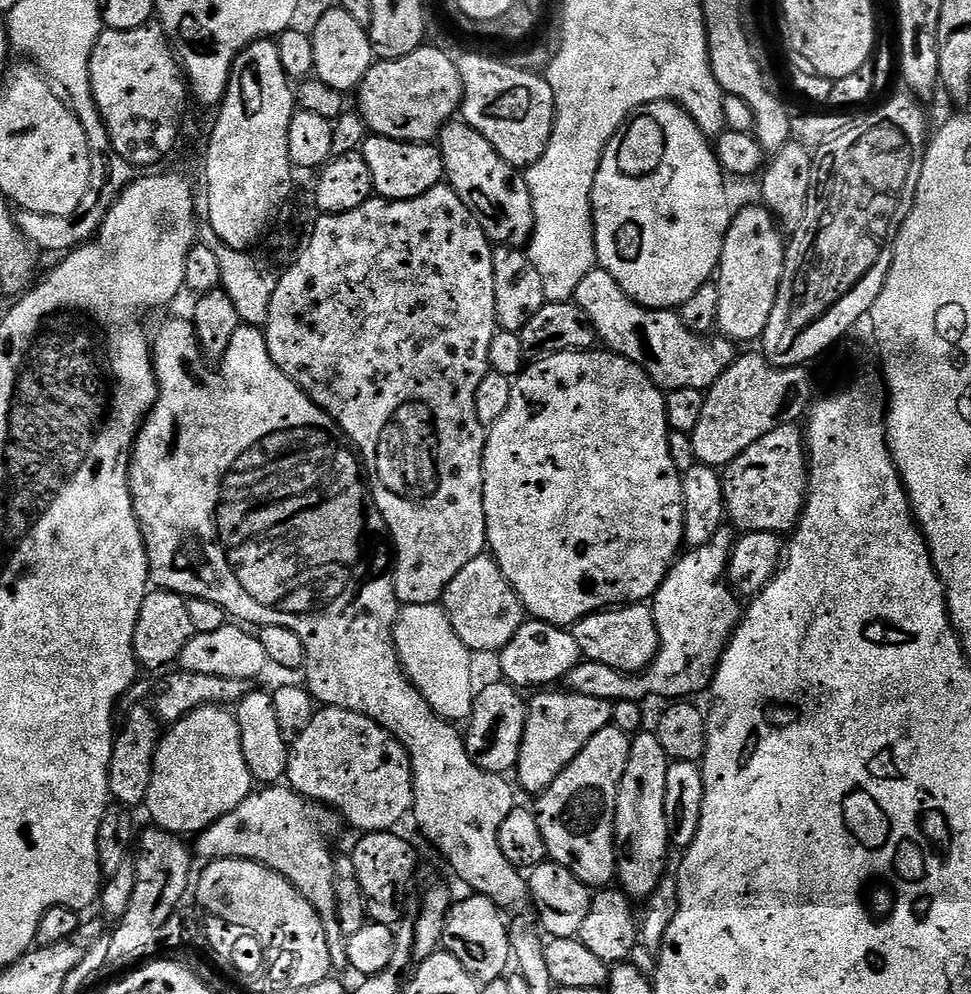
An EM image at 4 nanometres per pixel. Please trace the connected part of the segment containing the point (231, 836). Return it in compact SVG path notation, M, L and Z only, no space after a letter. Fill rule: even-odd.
M264 786L259 790L253 791L251 796L248 796L241 802L238 806L234 806L234 810L230 810L230 814L226 814L222 818L218 818L218 822L214 822L211 824L205 832L199 833L195 837L196 840L196 848L194 844L194 852L197 857L205 856L203 859L205 861L211 862L214 860L253 860L254 862L258 862L262 866L266 866L270 870L274 870L277 872L279 876L285 876L285 878L290 881L294 887L300 891L305 898L310 902L310 906L314 906L314 910L318 915L320 915L320 921L322 922L322 926L326 930L326 946L330 946L330 958L332 959L332 972L336 974L340 974L338 972L347 973L350 970L349 966L349 942L345 937L344 931L342 930L342 926L340 925L340 919L338 918L338 902L340 899L336 897L336 862L337 857L335 855L332 856L332 848L328 845L328 835L331 832L336 832L342 828L342 820L339 815L331 807L325 806L319 802L313 802L301 796L299 792L292 791L291 787L288 786Z

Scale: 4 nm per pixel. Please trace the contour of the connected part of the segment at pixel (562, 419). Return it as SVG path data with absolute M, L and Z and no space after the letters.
M611 350L596 351L559 352L533 359L515 377L510 406L506 406L506 414L502 414L502 418L498 418L498 422L487 429L488 441L484 447L487 551L496 559L502 574L506 574L506 582L510 582L524 603L525 613L533 620L555 624L561 629L567 629L595 612L651 601L684 544L682 472L679 467L676 469L672 444L668 441L670 429L666 418L665 393L634 362Z

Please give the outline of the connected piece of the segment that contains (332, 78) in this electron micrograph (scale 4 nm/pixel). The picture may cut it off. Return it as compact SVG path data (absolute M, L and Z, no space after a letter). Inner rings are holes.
M339 6L328 8L320 16L320 21L313 28L310 28L312 45L314 46L314 76L315 79L326 82L326 86L334 90L348 94L352 88L359 89L361 82L366 78L366 74L372 69L374 63L374 53L372 51L372 37L369 29L365 25L358 23L351 14L346 14L346 10Z

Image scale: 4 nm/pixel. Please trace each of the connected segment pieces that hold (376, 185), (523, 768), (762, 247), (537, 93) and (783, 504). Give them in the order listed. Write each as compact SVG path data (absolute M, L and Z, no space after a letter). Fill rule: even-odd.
M369 135L362 145L366 166L370 166L372 190L385 200L409 200L426 194L445 179L444 163L435 143L411 144L385 136Z
M540 690L533 700L527 701L528 717L522 738L520 761L515 766L514 776L520 779L519 787L531 794L544 792L558 774L579 752L598 734L598 730L609 727L612 723L613 701L602 698L586 698L586 694L578 694L561 690Z
M756 204L741 212L739 209L733 215L718 269L716 323L719 331L733 342L759 341L763 337L784 273L785 233L776 217L767 208Z
M468 52L459 57L456 69L464 91L459 115L474 126L474 130L478 130L478 134L482 134L482 138L486 138L506 162L526 170L546 154L556 121L556 103L554 90L550 90L543 75L512 64L491 60L480 52Z
M792 422L780 424L774 430L770 430L770 434L758 438L758 442L742 450L742 454L735 456L732 463L727 465L723 473L726 516L737 529L740 527L741 533L788 534L800 523L800 515L804 512L804 501L808 498L808 450L805 433L801 429L799 432L796 427L797 425Z

